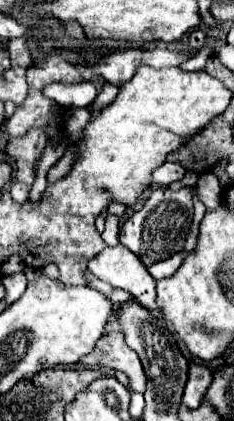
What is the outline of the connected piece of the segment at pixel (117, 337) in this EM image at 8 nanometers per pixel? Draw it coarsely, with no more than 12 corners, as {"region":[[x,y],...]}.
{"region":[[109,331],[81,363],[123,371],[133,391],[145,391],[141,361],[123,331]]}

